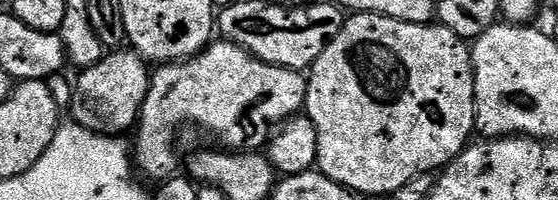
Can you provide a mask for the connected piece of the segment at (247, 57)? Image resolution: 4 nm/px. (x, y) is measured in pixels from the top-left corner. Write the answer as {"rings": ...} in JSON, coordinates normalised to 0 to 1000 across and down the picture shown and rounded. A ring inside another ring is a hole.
{"rings":[[[405,200],[380,205],[349,285],[330,290],[326,310],[301,310],[280,350],[285,355],[271,370],[271,430],[249,565],[249,675],[242,690],[242,730],[238,710],[238,810],[254,885],[258,870],[263,890],[297,900],[315,865],[314,665],[333,610],[373,650],[392,705],[387,715],[398,720],[409,755],[464,760],[484,715],[489,640],[530,585],[550,505],[550,390],[538,355],[470,310],[446,255]]]}

